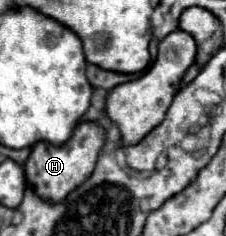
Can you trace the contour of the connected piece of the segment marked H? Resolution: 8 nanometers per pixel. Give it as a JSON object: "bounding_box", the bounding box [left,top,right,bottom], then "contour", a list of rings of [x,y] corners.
{"bounding_box":[25,122,105,202],"contour":[[[79,122],[77,128],[73,130],[73,136],[61,144],[61,146],[53,146],[53,144],[45,144],[45,142],[37,142],[33,146],[31,156],[25,162],[25,174],[27,180],[31,182],[31,186],[35,188],[35,192],[49,202],[63,202],[67,198],[69,192],[73,192],[79,184],[83,184],[97,162],[99,150],[105,144],[105,128],[97,122]]]}

